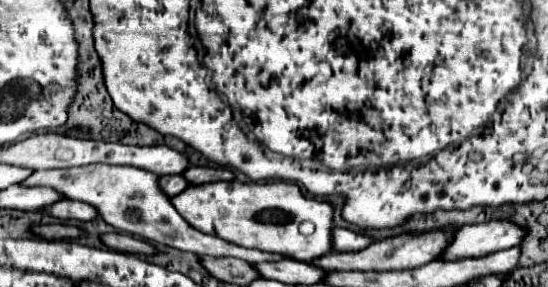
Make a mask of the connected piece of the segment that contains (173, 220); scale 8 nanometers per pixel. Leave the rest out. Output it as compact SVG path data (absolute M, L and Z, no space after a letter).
M88 164L80 168L64 168L64 170L38 170L34 172L24 186L50 186L54 190L60 190L70 200L80 200L86 204L92 204L100 216L114 226L120 232L134 234L142 240L152 240L170 248L188 250L198 256L232 256L246 260L250 264L260 262L278 262L282 256L268 254L260 250L248 250L236 244L230 244L218 236L202 234L200 230L192 228L172 206L170 198L160 188L160 176L150 174L140 168L132 166L110 166L110 164Z

